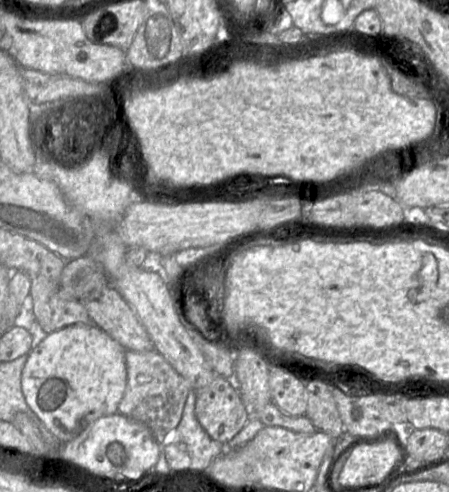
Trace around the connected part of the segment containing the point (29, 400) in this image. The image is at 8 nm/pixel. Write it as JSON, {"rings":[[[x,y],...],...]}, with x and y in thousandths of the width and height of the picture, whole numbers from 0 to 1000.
{"rings":[[[205,654],[114,675],[67,713],[47,764],[49,797],[62,825],[134,900],[163,894],[212,854],[263,837],[283,780],[278,713]]]}

